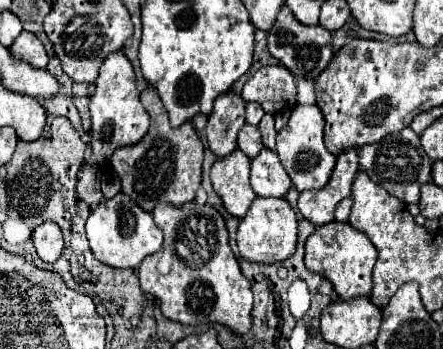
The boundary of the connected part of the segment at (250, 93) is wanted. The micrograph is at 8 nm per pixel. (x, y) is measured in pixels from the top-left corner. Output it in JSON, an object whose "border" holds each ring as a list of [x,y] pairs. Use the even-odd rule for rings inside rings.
{"border":[[[265,65],[245,83],[243,101],[257,101],[265,113],[281,113],[297,105],[295,75],[283,65]]]}

